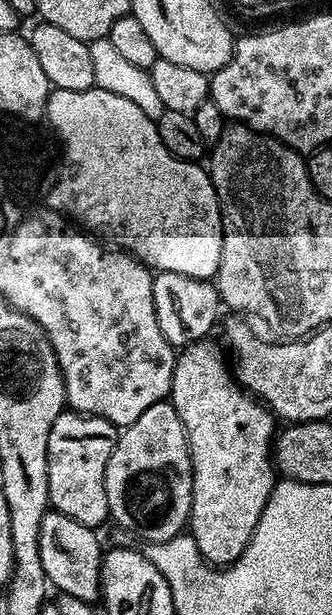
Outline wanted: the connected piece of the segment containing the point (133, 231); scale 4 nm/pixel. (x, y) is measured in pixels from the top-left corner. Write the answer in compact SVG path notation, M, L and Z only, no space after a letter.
M95 87L86 91L53 88L48 95L46 120L62 142L62 169L64 165L60 182L58 177L47 190L49 210L67 215L85 230L94 231L97 238L123 247L156 273L215 278L224 240L218 195L207 168L199 169L197 162L170 155L160 141L155 120L142 115L130 99L122 99L122 95L110 91Z

